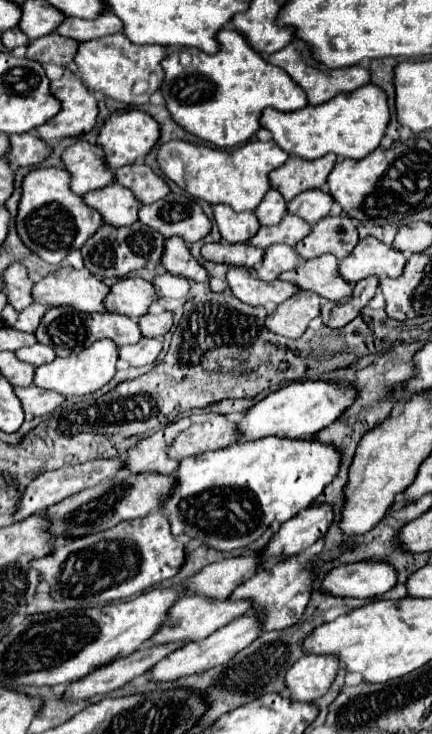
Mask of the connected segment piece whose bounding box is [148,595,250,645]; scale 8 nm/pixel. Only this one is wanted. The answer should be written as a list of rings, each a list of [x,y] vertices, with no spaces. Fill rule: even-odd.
[[[184,595],[184,599],[180,599],[180,603],[176,603],[176,607],[172,607],[172,611],[168,611],[168,623],[164,623],[164,627],[160,627],[160,631],[156,631],[156,635],[152,635],[148,645],[202,641],[204,637],[212,635],[216,629],[228,625],[236,617],[242,617],[248,611],[248,605],[250,603],[244,603],[244,601],[242,603],[234,603],[230,599],[210,601],[210,599],[204,599],[198,595]]]

